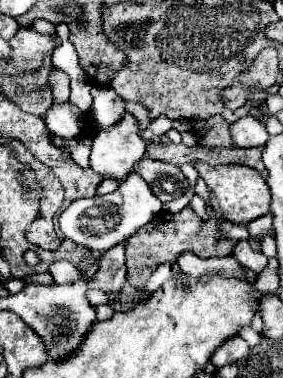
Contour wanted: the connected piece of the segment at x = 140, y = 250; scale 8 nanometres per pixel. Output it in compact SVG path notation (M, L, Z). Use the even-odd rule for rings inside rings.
M184 207L178 213L168 213L168 211L160 211L150 223L148 227L136 231L134 237L130 237L126 241L126 267L128 267L128 281L132 287L142 287L150 273L156 271L158 265L174 261L178 257L178 253L182 251L192 251L198 257L206 259L206 257L226 257L230 255L232 247L236 245L236 241L224 239L218 229L216 229L216 219L214 215L210 217L210 221L202 221L192 207Z

